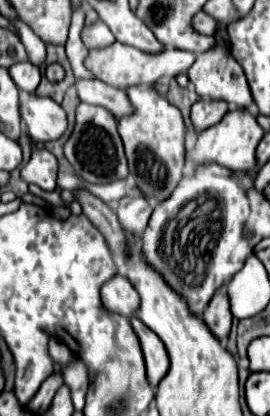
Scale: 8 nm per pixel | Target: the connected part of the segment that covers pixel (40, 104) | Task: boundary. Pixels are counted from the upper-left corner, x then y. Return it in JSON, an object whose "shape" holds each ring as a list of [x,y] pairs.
{"shape":[[[32,93],[20,103],[20,117],[26,133],[32,141],[54,141],[66,131],[66,113],[50,97],[40,97]]]}

